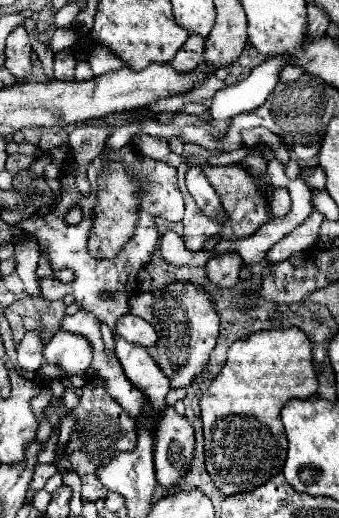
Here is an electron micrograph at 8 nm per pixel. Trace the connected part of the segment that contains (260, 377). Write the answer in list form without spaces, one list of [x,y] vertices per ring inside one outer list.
[[[265,330],[255,332],[247,338],[235,340],[227,350],[227,360],[211,382],[209,390],[201,396],[201,420],[205,432],[205,468],[215,486],[225,494],[233,496],[239,492],[255,490],[273,476],[281,474],[287,458],[287,438],[281,426],[279,410],[291,398],[311,398],[317,392],[317,376],[313,370],[311,342],[303,330]]]

